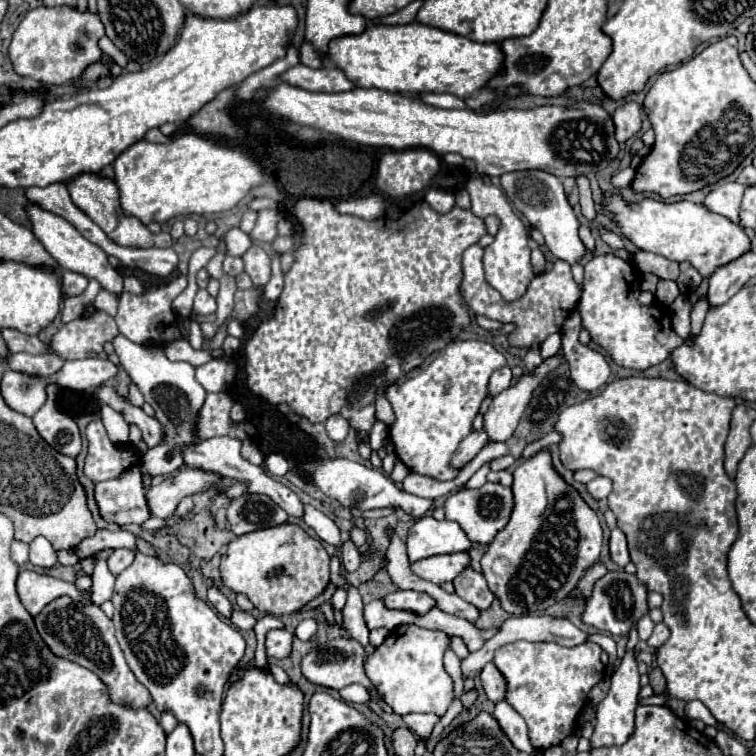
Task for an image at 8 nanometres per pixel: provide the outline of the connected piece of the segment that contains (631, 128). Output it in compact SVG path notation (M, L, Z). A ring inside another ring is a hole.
M634 101L624 103L622 107L616 109L616 113L612 115L612 119L614 119L614 137L618 139L618 143L626 143L642 127L640 105L634 103Z

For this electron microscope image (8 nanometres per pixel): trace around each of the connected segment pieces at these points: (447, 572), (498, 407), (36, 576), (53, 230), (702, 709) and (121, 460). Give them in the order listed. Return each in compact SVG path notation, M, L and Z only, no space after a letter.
M460 551L454 555L434 555L420 559L412 563L412 571L436 585L442 585L446 581L454 581L466 567L470 567L470 555L468 551Z
M562 351L542 359L538 371L524 371L516 385L500 391L494 397L492 405L484 413L484 429L488 431L490 441L506 441L514 433L534 387L538 387L538 383L542 383L542 379L546 379L546 375L558 367L558 363L564 363Z
M22 571L18 575L18 595L22 595L22 605L28 609L28 613L34 617L38 615L50 601L68 595L74 597L74 583L56 579L52 575L36 573L36 571Z
M30 203L24 207L26 209L26 215L28 215L28 221L30 221L30 229L32 233L38 237L38 241L44 245L44 249L56 259L56 263L62 267L62 269L68 269L68 271L74 271L74 273L82 273L84 277L94 277L100 281L102 289L106 291L112 291L116 295L122 293L122 277L120 273L108 263L108 257L106 253L90 243L88 239L84 239L78 229L68 223L66 219L50 213L50 211L42 211L42 207L30 207Z
M690 701L686 705L686 717L688 719L702 719L706 725L710 727L718 727L718 721L714 719L714 715L708 711L708 707L700 701Z
M92 421L86 427L86 439L88 439L88 457L84 471L94 483L116 479L124 469L140 461L140 455L136 455L132 447L114 445L108 439L102 421Z

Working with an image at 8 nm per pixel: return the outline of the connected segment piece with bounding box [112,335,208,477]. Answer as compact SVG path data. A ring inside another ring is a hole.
M116 335L112 339L114 351L120 359L122 369L130 375L130 379L138 385L140 393L144 395L146 403L152 405L154 417L162 425L162 443L148 449L148 453L140 461L142 475L158 477L158 475L170 475L178 469L182 469L186 463L182 463L182 447L190 447L190 443L200 443L198 439L198 411L202 409L202 403L206 399L206 389L196 381L194 367L184 361L170 361L164 355L164 349L158 345L138 345L130 343L124 335Z

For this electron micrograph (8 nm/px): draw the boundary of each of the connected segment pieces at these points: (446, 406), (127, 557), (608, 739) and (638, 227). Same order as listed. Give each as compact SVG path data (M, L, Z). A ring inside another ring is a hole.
M454 341L446 349L426 357L424 363L414 371L410 371L408 375L404 375L402 381L388 387L386 397L396 413L396 421L390 427L390 439L394 443L396 455L410 471L432 477L436 481L452 481L460 473L460 469L450 467L450 459L458 449L458 445L462 443L462 439L472 431L474 417L478 415L480 405L488 395L488 381L492 371L504 365L506 365L506 357L498 353L490 343Z
M116 549L108 559L108 569L112 571L112 575L120 575L124 569L132 565L134 557L136 553L132 549Z
M634 627L628 635L628 651L626 651L624 659L620 661L616 673L612 675L610 691L608 691L606 699L596 705L596 727L594 727L594 733L590 737L592 749L622 745L634 733L634 715L636 715L638 693L640 693L640 673L638 673L638 667L636 667L636 661L634 661L634 645L636 643L638 643L638 633L636 633L636 627Z
M606 193L604 205L616 215L622 235L626 235L638 249L662 255L676 263L690 263L704 279L708 279L718 267L724 267L750 251L750 239L738 223L730 223L724 215L690 201L664 203L644 199L640 203L626 205L618 195Z

